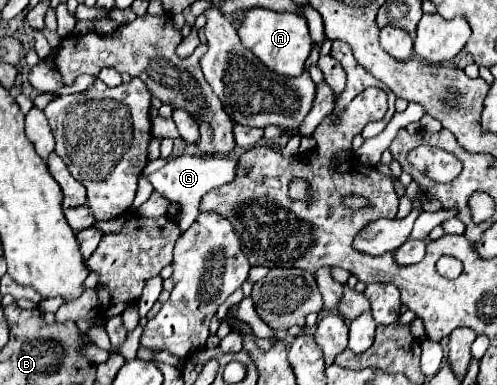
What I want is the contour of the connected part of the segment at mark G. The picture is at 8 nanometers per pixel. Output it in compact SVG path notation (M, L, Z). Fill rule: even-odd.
M185 154L185 156L179 156L179 158L167 160L167 164L161 170L153 172L149 178L151 178L151 184L153 184L155 192L159 192L163 198L171 200L173 204L181 206L177 222L179 228L184 232L195 222L195 218L199 214L201 198L207 192L231 182L237 176L235 168L237 168L237 158L233 158L233 160L223 158L223 156L203 156L203 158L199 158L199 156Z

